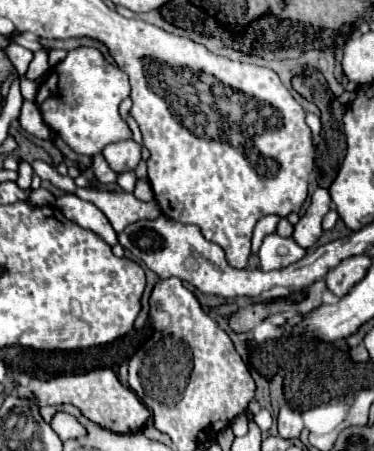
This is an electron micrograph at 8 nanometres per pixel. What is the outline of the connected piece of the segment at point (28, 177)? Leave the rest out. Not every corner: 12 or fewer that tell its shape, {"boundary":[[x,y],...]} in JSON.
{"boundary":[[22,162],[18,168],[20,188],[28,188],[34,176],[32,166]]}

